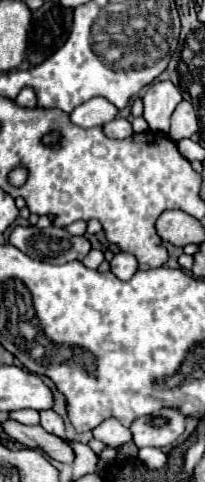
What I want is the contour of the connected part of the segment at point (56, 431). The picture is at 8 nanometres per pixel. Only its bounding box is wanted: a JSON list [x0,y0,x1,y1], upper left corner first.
[41,409,65,439]

